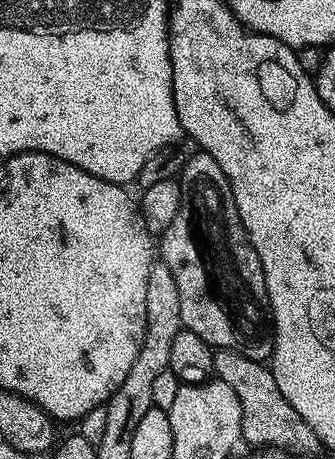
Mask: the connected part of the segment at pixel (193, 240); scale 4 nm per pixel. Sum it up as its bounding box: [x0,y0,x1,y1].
[157,163,275,362]

